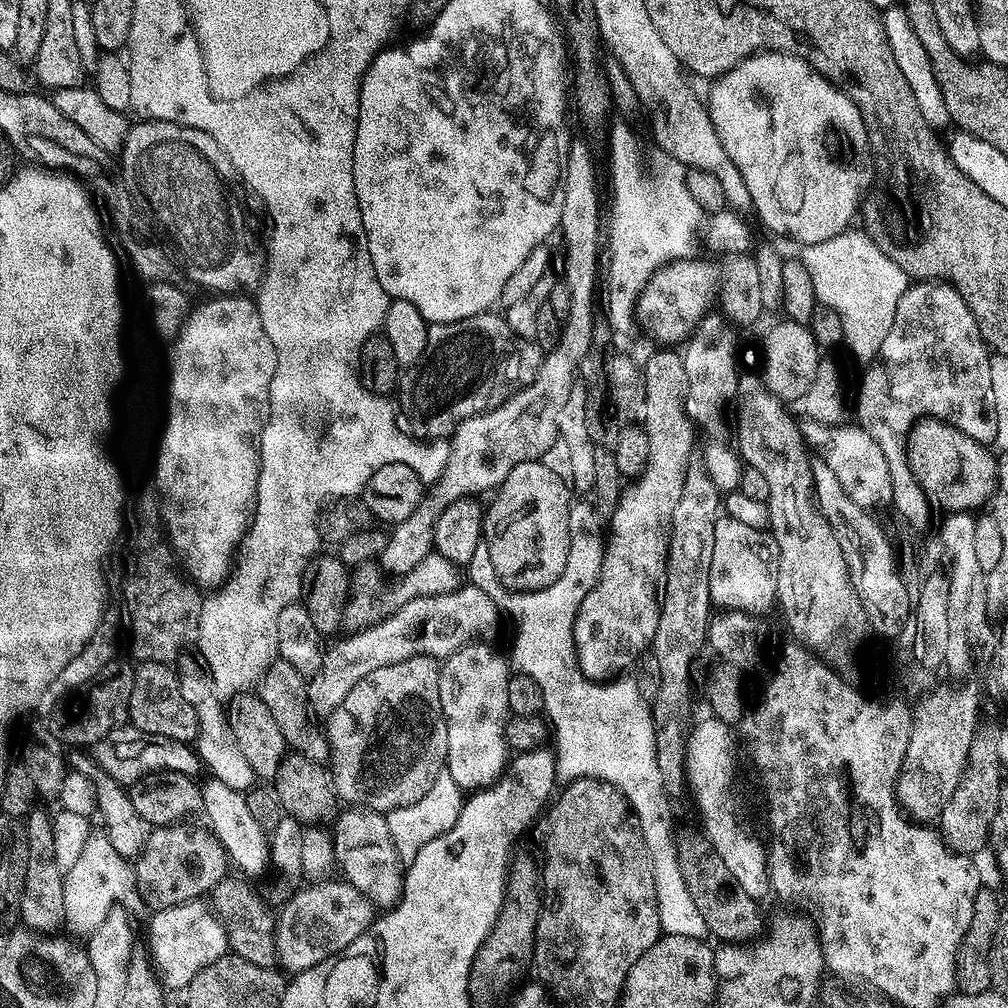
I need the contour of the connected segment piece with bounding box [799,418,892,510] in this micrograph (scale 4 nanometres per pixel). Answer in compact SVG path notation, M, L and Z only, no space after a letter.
M810 419L799 421L801 431L816 431L816 436L811 432L805 435L805 445L813 452L815 457L828 465L830 470L841 473L838 482L850 498L858 506L869 510L876 508L888 508L892 503L892 482L890 480L890 469L886 463L886 457L882 453L878 443L871 438L857 424L843 424L839 426L828 426L819 424Z

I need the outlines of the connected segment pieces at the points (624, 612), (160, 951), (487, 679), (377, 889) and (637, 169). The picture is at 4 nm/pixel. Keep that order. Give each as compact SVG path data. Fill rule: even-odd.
M679 351L656 352L648 361L643 361L642 371L646 377L646 402L642 413L642 426L648 433L650 452L643 475L637 477L620 494L616 509L611 513L610 537L604 549L604 561L600 581L582 602L580 613L574 622L574 642L580 668L591 680L601 682L615 677L623 668L628 668L643 652L649 651L654 630L658 630L660 600L658 589L664 579L664 566L668 563L668 543L672 533L674 506L682 498L688 476L688 459L692 456L692 431L694 425L688 417L684 403L688 397L688 382L684 357Z
M203 899L187 900L178 906L161 908L151 913L147 921L150 958L165 989L187 989L194 979L210 962L229 955L228 935L224 924L215 911Z
M475 643L463 644L440 665L440 701L448 727L446 776L467 790L492 784L504 771L510 756L504 743L504 722L510 716L506 702L510 664L490 645Z
M352 806L344 811L348 812L336 820L340 832L331 833L339 871L344 871L341 872L343 879L354 885L377 909L391 909L404 892L404 872L390 838L387 815L363 806Z
M621 124L615 128L610 144L610 170L614 186L610 196L616 200L616 209L604 220L604 256L620 260L620 264L604 262L602 270L620 272L618 302L614 304L612 312L604 314L606 322L616 334L617 346L624 350L628 346L628 336L636 330L636 305L641 290L656 271L667 264L688 262L697 257L698 246L700 250L699 232L706 214L686 187L688 168L678 159L664 154L660 156L658 177L651 179L642 158L644 148L641 140L635 136L630 124Z

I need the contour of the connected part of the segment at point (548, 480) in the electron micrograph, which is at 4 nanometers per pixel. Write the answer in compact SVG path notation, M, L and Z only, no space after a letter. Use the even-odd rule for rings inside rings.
M531 460L514 466L514 470L510 470L499 488L495 489L491 497L492 505L482 516L482 542L488 548L490 562L494 562L498 578L512 591L533 592L545 588L550 586L550 582L558 582L562 570L566 570L566 554L570 554L573 525L568 520L568 488L566 481L546 470L543 462Z

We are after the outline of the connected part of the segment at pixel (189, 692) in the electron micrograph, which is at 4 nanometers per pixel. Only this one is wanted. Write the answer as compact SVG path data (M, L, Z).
M196 662L196 664L179 667L178 675L183 697L197 710L200 733L194 741L194 748L200 757L201 765L212 771L211 779L224 783L226 787L236 786L238 792L240 792L240 786L251 789L257 783L258 777L254 774L250 762L246 762L246 754L242 754L238 746L238 738L234 738L234 730L230 730L225 703L217 694L216 687L209 678L208 669L203 663Z

